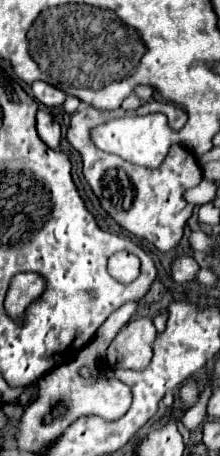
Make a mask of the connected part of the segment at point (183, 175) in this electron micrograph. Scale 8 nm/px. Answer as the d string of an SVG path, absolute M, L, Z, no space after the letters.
M151 100L133 112L125 112L121 108L113 110L113 112L105 112L105 110L93 108L93 106L85 106L73 114L69 130L67 130L67 140L81 154L83 176L89 182L89 186L93 188L95 196L101 200L101 206L113 216L113 220L117 224L121 224L125 230L129 230L131 234L135 234L137 238L141 236L147 242L155 244L161 252L169 252L183 238L183 226L191 218L193 208L195 208L191 202L185 200L183 194L203 180L203 172L201 172L201 166L197 164L195 156L191 152L187 152L183 146L173 144L169 148L169 154L165 156L163 164L155 170L149 170L149 168L129 164L127 160L123 160L119 156L105 154L99 148L95 148L95 144L89 140L89 128L93 128L93 124L101 124L105 120L119 118L119 116L151 114L151 112L163 112L171 120L171 128L175 128L175 130L183 128L183 124L187 122L185 112L171 102Z

